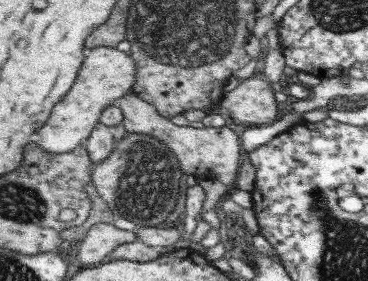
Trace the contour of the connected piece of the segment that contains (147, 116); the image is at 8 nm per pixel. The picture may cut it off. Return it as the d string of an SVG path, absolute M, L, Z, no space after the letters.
M133 92L122 97L118 105L123 110L123 126L126 132L150 135L162 140L176 154L184 173L193 174L195 177L216 176L222 183L230 186L230 193L225 196L225 199L232 199L232 191L238 179L238 170L244 161L240 132L233 123L229 122L218 129L216 127L203 127L202 129L189 126L180 127L180 125L174 125L167 115L162 115L152 103L141 99Z

